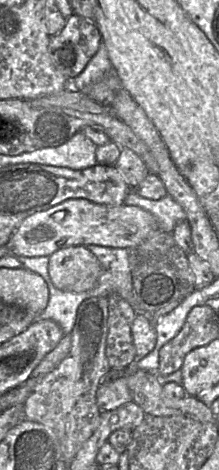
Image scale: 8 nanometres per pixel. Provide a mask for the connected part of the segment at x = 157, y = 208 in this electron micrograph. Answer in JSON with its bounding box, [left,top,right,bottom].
[124,192,186,234]

